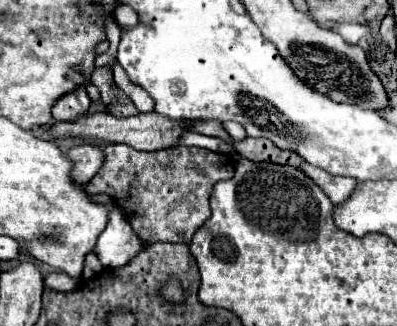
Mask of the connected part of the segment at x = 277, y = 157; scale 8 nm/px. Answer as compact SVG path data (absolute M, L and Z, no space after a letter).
M226 137L226 141L230 141L242 157L252 159L252 161L268 161L268 163L292 165L292 167L298 167L298 165L304 163L304 159L298 157L296 153L282 151L276 145L272 145L272 141L266 141L266 139L252 139L252 137L248 137L242 143L236 143L236 141Z

